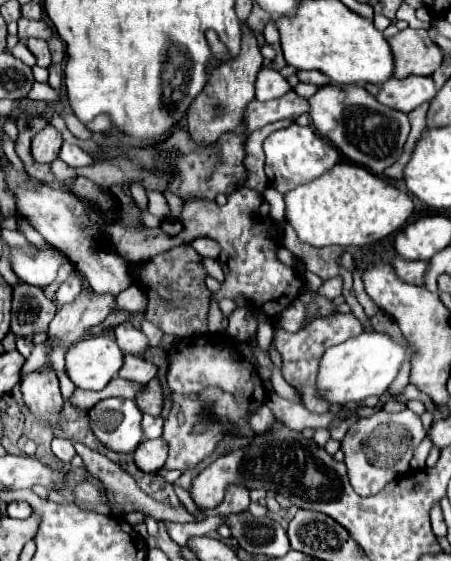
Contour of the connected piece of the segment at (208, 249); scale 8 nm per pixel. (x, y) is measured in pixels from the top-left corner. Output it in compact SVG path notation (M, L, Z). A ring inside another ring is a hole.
M197 238L191 244L193 244L193 248L197 248L197 252L201 256L217 258L217 254L219 254L219 244L215 240L211 240L211 238Z

